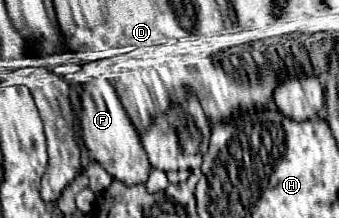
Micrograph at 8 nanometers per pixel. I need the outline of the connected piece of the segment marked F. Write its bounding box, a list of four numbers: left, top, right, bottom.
[79,80,151,186]

